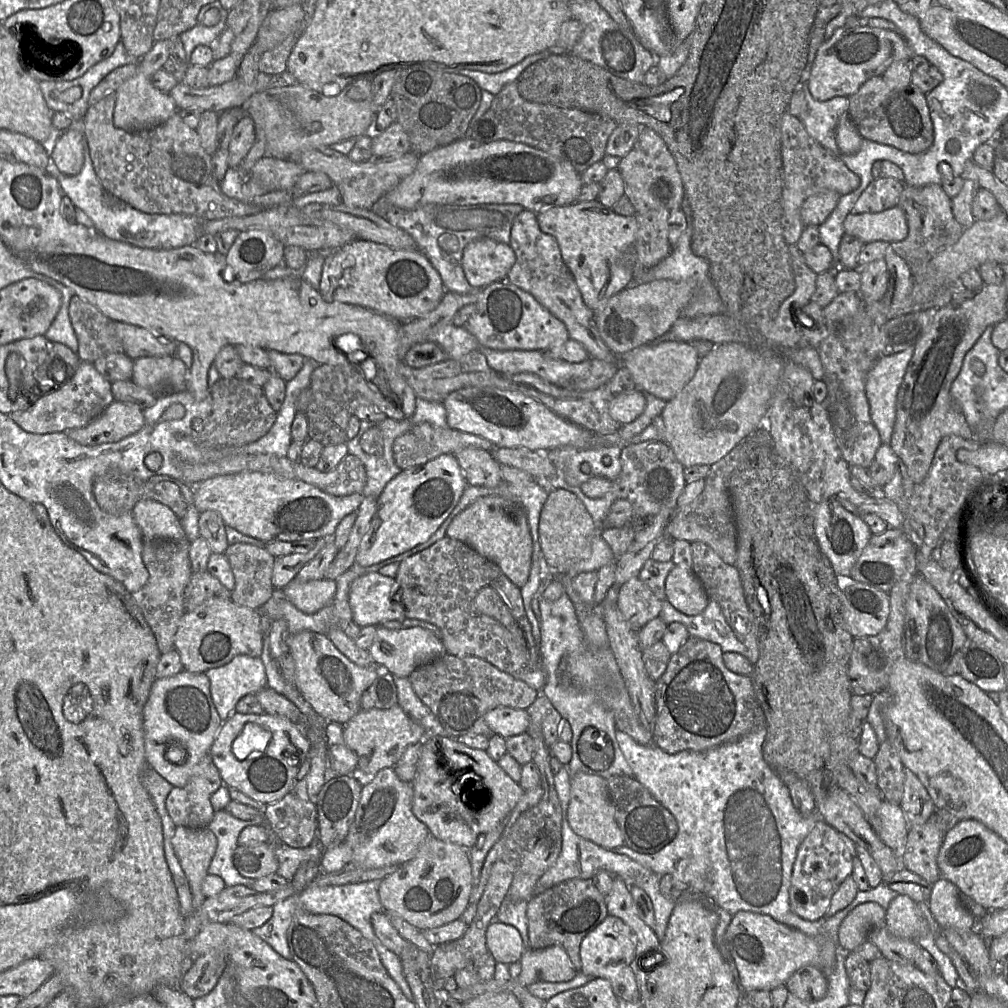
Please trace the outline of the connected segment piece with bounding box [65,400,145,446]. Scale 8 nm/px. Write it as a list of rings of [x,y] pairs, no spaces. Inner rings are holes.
[[[114,400],[88,425],[65,431],[75,442],[85,446],[118,442],[140,431],[145,424],[143,409]]]

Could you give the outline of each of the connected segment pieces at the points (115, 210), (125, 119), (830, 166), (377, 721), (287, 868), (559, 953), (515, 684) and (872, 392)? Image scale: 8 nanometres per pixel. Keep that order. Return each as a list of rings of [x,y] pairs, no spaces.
[[[85,149],[82,168],[77,174],[68,176],[60,173],[51,163],[50,158],[46,172],[57,179],[63,195],[76,207],[75,222],[88,229],[95,227],[99,234],[111,240],[147,249],[179,248],[193,245],[206,221],[192,215],[144,213],[107,194],[95,174],[87,149]]]
[[[168,40],[155,41],[151,50],[138,62],[136,73],[122,82],[115,91],[114,125],[129,132],[138,132],[158,126],[167,121],[179,109],[168,93],[162,92],[152,84],[152,76],[162,69],[169,59]]]
[[[790,113],[781,118],[781,153],[783,162],[783,235],[789,245],[797,245],[805,225],[801,219],[804,201],[825,190],[834,190],[840,195],[848,194],[860,185],[860,178],[845,163],[814,140],[802,120]]]
[[[397,704],[389,709],[360,710],[345,725],[344,745],[358,758],[356,770],[351,776],[364,785],[378,771],[394,767],[407,747],[421,743],[425,739],[424,728],[411,719]]]
[[[317,838],[307,847],[293,848],[280,841],[274,842],[275,855],[279,862],[277,875],[289,883],[301,865],[308,861],[320,861],[325,850]]]
[[[560,945],[540,950],[527,949],[520,963],[517,983],[523,987],[537,982],[566,982],[577,974],[566,950]]]
[[[445,654],[416,668],[408,678],[415,694],[438,719],[447,737],[455,739],[463,735],[489,737],[493,733],[485,721],[487,712],[500,706],[526,710],[540,693],[525,682],[474,656]]]
[[[913,345],[878,359],[867,375],[865,392],[870,417],[882,444],[890,443],[896,420],[897,393],[914,350]]]

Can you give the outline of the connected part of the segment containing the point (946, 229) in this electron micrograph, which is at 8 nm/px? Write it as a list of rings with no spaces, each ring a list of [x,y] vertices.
[[[937,184],[915,187],[905,185],[898,206],[905,212],[908,235],[898,242],[890,243],[891,250],[903,258],[912,275],[918,273],[939,252],[955,244],[964,232],[952,211],[952,200]]]

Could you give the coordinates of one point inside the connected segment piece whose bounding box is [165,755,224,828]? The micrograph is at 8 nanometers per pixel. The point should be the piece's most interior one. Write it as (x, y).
(190, 806)

